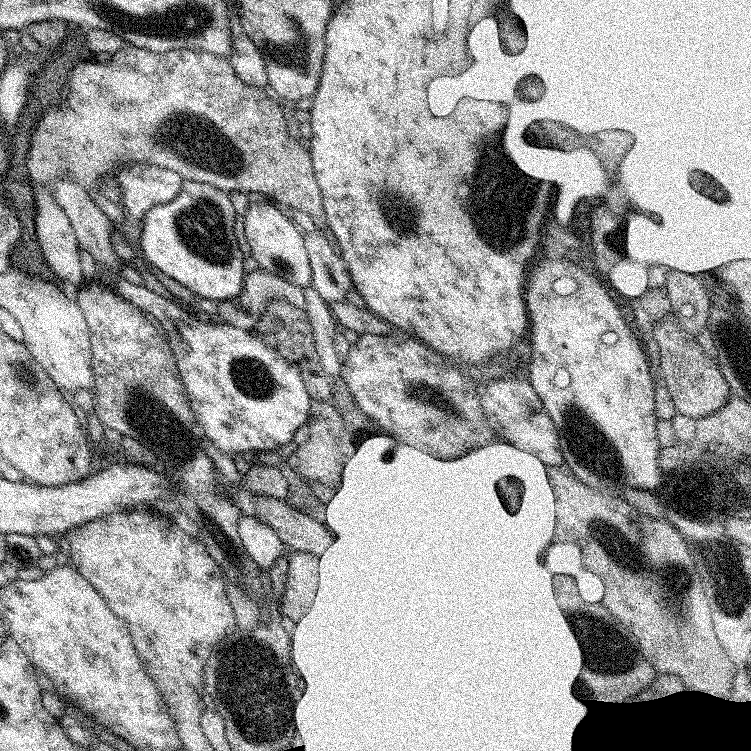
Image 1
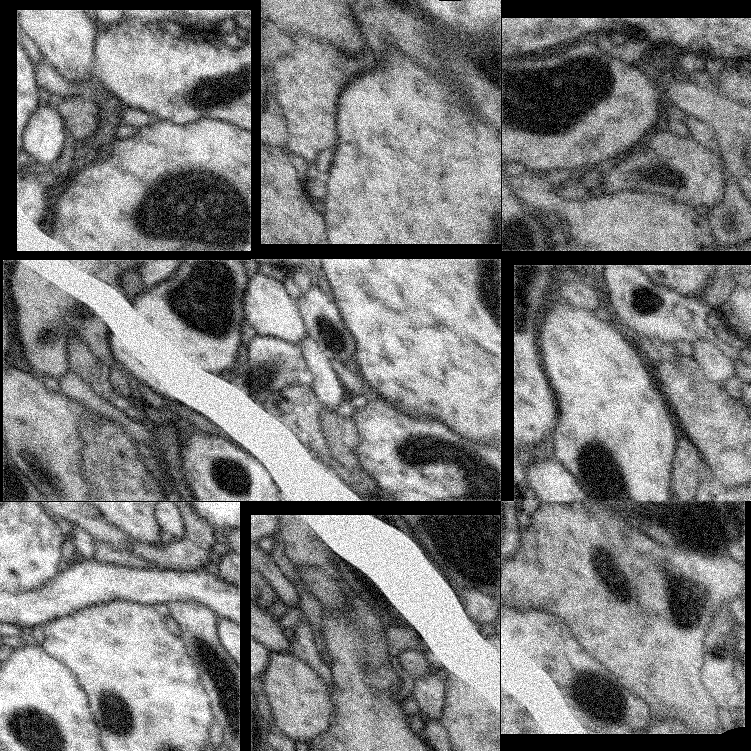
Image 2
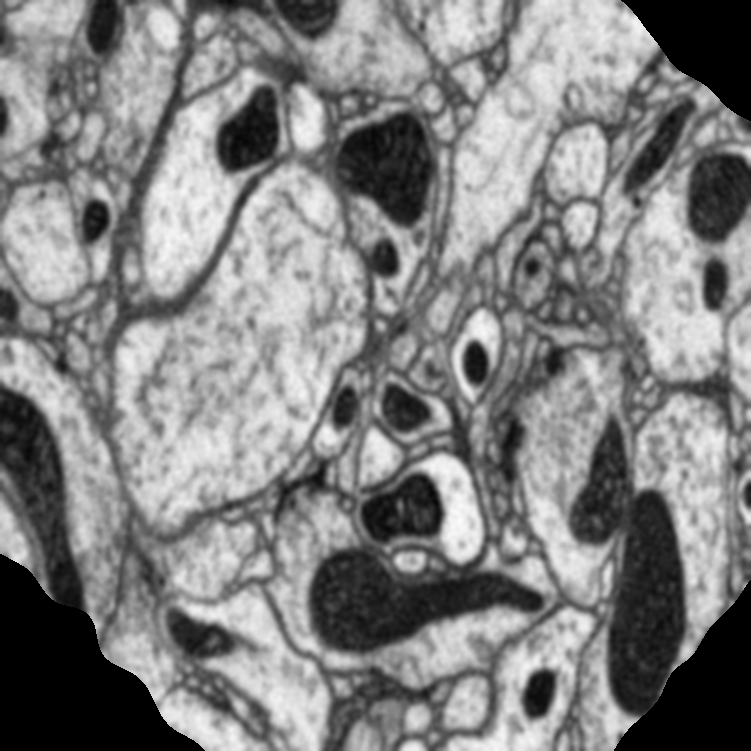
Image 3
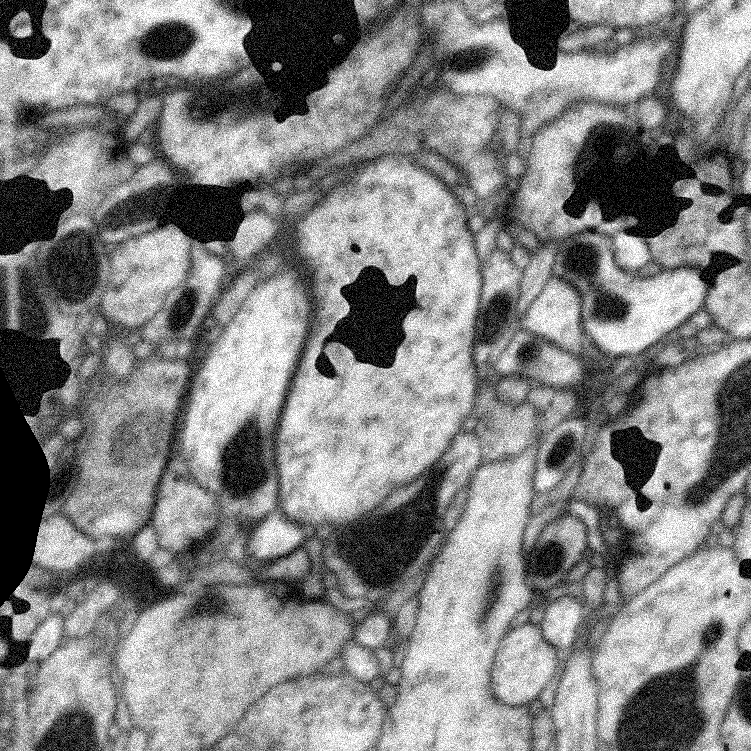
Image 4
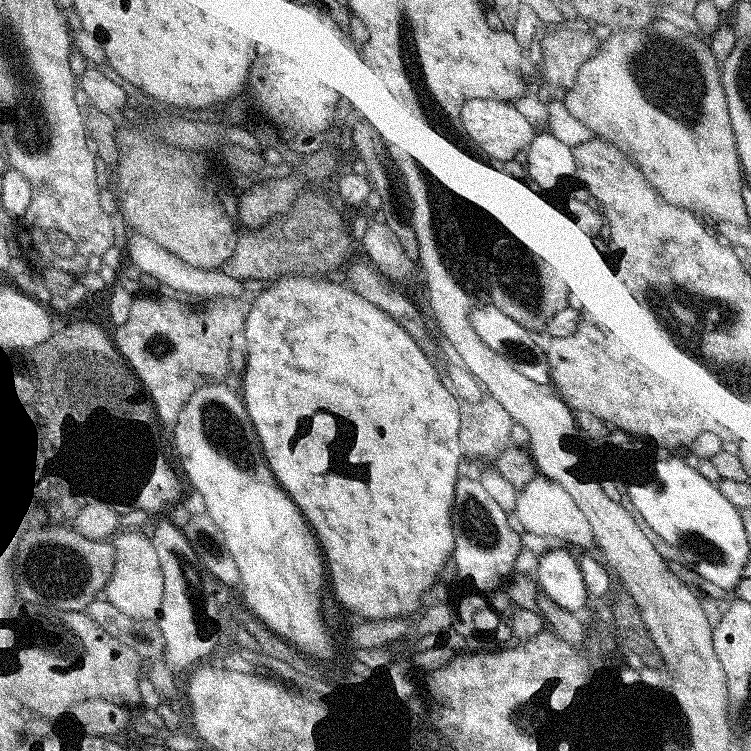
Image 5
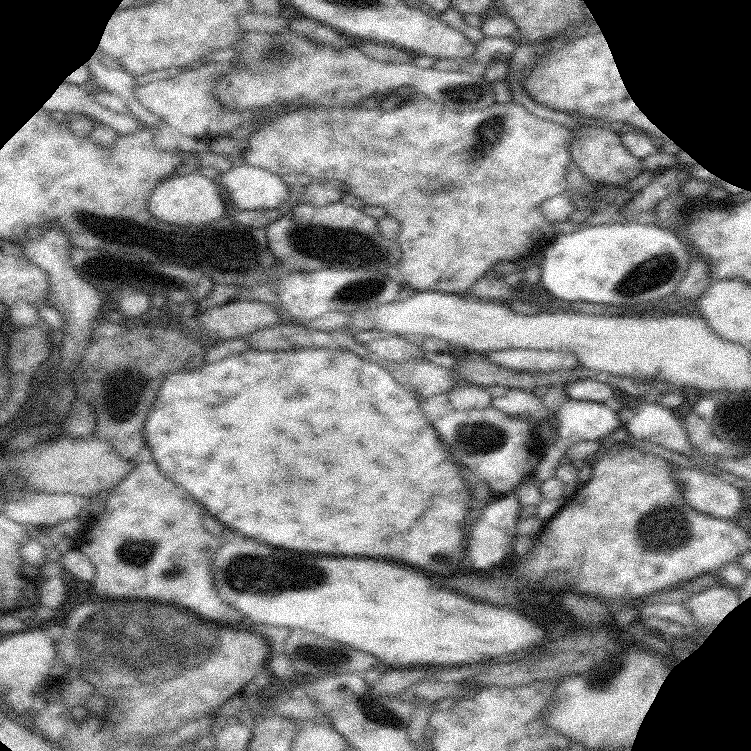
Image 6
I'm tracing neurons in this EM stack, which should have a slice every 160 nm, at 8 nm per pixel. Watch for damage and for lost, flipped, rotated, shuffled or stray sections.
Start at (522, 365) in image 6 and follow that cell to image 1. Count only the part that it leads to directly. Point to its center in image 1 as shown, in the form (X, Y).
(274, 244)

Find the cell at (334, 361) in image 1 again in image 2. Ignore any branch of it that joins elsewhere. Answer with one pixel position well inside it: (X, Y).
(327, 386)

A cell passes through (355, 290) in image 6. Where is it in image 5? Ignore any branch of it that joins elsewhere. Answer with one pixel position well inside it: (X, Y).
(512, 342)

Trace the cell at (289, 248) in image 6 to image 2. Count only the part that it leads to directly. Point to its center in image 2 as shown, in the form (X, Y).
(233, 569)

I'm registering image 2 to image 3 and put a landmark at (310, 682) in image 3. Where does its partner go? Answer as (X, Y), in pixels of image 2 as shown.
(173, 102)

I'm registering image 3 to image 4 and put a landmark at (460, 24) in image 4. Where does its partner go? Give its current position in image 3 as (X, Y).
(132, 630)

